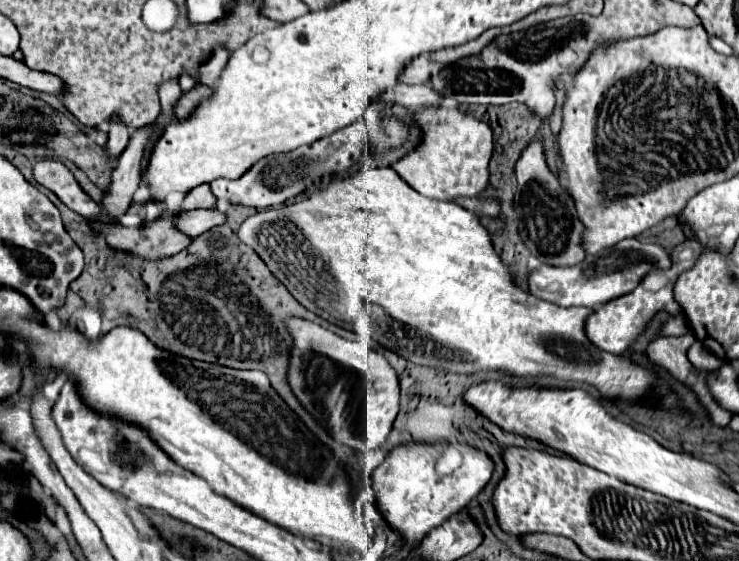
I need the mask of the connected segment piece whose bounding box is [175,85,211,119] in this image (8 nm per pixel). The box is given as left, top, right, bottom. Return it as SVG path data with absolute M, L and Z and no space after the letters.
M201 85L199 89L193 87L189 93L181 95L181 99L179 99L177 107L175 107L175 115L179 119L189 117L195 111L195 107L199 107L199 103L203 103L203 99L207 99L207 97L211 97L209 87L205 87L205 85Z

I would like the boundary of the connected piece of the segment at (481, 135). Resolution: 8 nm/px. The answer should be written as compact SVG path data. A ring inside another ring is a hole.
M447 103L441 107L429 107L415 115L423 127L423 143L405 159L393 165L395 171L421 195L455 201L459 197L479 197L489 183L489 159L493 151L491 127L475 117L459 113L457 105Z

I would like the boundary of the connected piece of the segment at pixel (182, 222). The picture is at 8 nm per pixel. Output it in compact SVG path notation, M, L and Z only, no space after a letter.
M195 209L195 211L187 211L187 215L181 215L175 227L191 237L197 237L209 231L211 227L223 225L225 221L227 221L227 215L219 209Z

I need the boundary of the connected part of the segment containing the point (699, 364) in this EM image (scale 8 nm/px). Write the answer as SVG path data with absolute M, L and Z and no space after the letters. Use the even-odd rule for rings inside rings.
M696 341L687 352L688 360L696 369L716 370L721 367L723 360L714 353L709 353L699 341Z

